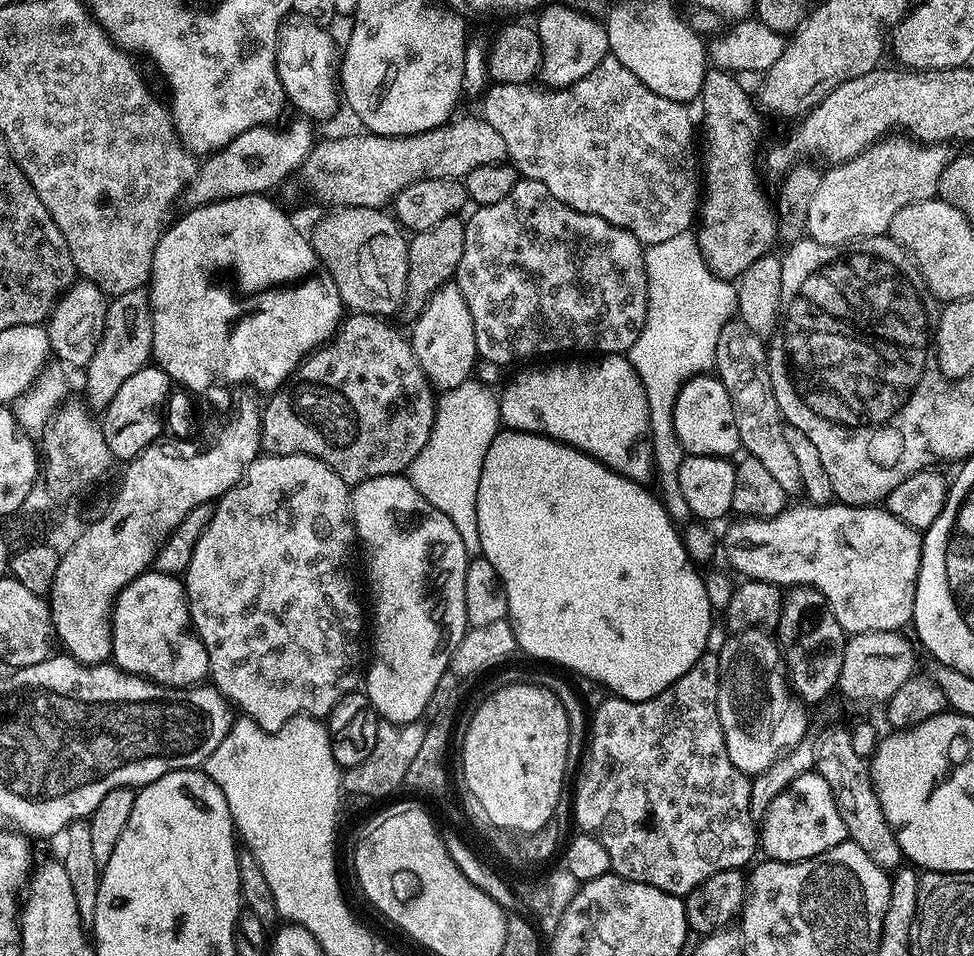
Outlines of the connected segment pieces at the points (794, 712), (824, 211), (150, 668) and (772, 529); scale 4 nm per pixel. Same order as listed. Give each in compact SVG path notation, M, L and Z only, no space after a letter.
M765 631L742 632L732 634L719 645L720 681L718 682L718 722L722 726L722 734L726 742L726 754L730 754L730 762L738 766L744 775L755 778L774 766L776 760L786 752L805 743L808 732L808 720L804 717L805 705L798 702L789 687L785 675L785 665L781 659L781 647L771 635Z
M886 138L881 142L877 142L872 147L867 148L861 156L856 156L852 160L846 161L845 164L837 164L829 167L820 177L820 185L818 190L814 193L814 198L810 201L809 222L807 228L807 239L814 242L822 242L823 244L846 244L858 240L864 240L868 236L883 236L887 233L890 222L894 218L894 214L898 214L898 210L902 210L902 206L910 206L914 202L922 202L923 200L930 200L936 196L938 190L938 178L942 174L942 170L948 164L950 159L949 149L944 146L923 146L917 144L915 141L900 138L904 140L892 140L896 138Z
M155 570L144 572L116 596L110 617L112 655L117 668L166 688L190 688L208 676L206 646L196 637L188 618L188 599L177 577Z
M821 504L785 507L783 512L769 520L744 518L722 536L722 548L728 551L728 560L749 580L765 580L777 586L808 585L821 592L834 618L845 633L897 632L907 629L912 622L916 579L920 573L922 536L906 526L880 506L854 504Z

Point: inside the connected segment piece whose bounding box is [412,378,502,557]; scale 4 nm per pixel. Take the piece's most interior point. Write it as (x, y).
(468, 418)

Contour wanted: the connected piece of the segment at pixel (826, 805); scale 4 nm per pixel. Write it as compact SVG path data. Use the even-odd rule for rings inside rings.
M813 770L803 772L786 790L774 798L767 811L762 814L763 824L758 830L758 844L763 855L778 862L802 862L814 858L826 850L834 850L849 839L846 824L838 814L829 783Z

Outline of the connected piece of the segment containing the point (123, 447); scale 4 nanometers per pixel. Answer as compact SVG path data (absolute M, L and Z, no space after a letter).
M149 366L138 370L138 374L126 378L122 382L118 394L110 398L99 417L100 429L106 438L106 446L110 446L110 454L121 462L132 460L146 446L155 444L165 431L164 405L174 381L161 368Z

